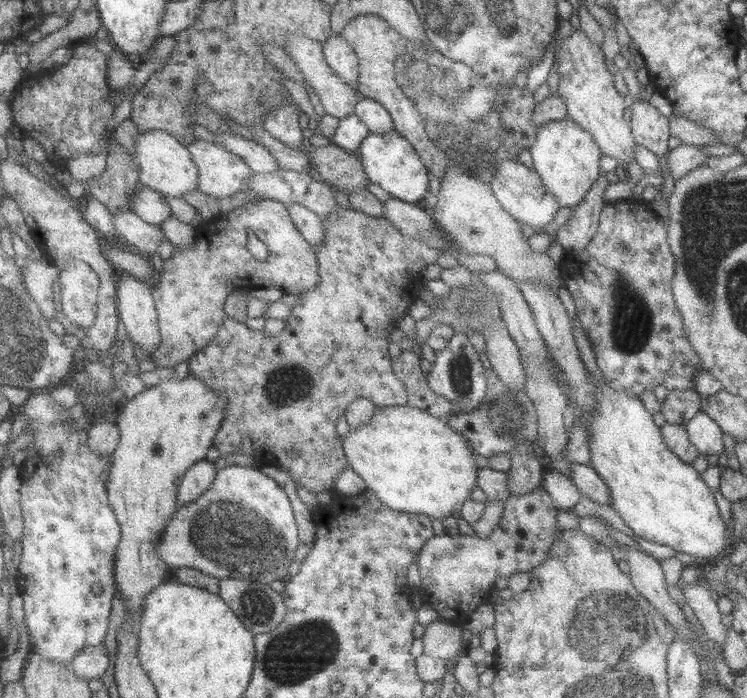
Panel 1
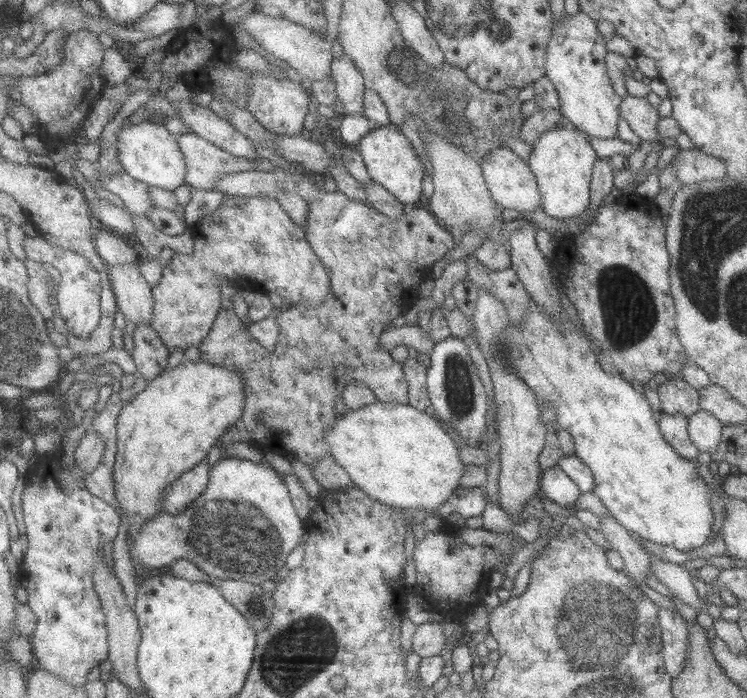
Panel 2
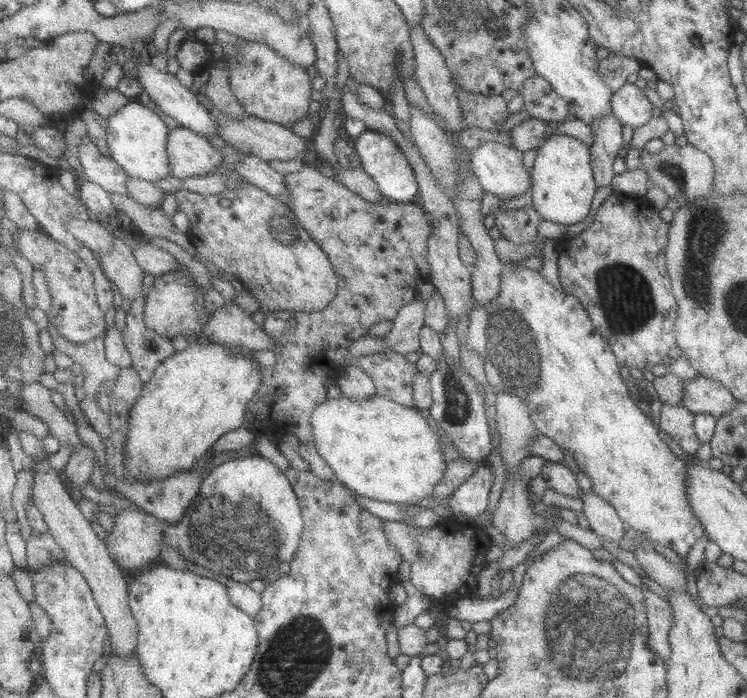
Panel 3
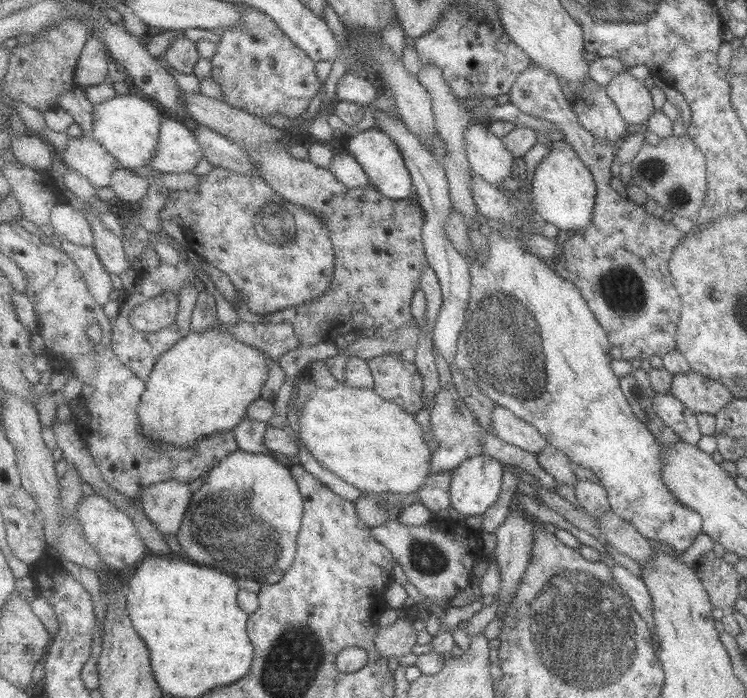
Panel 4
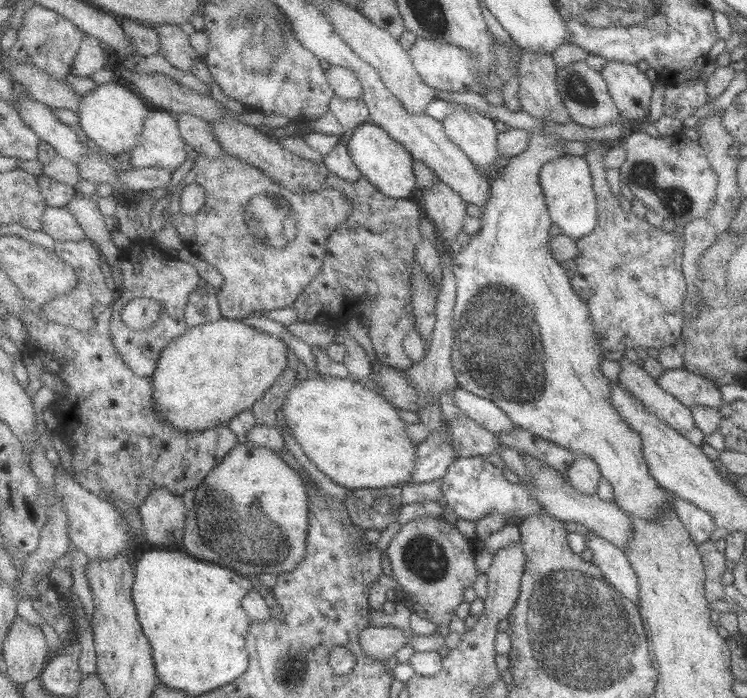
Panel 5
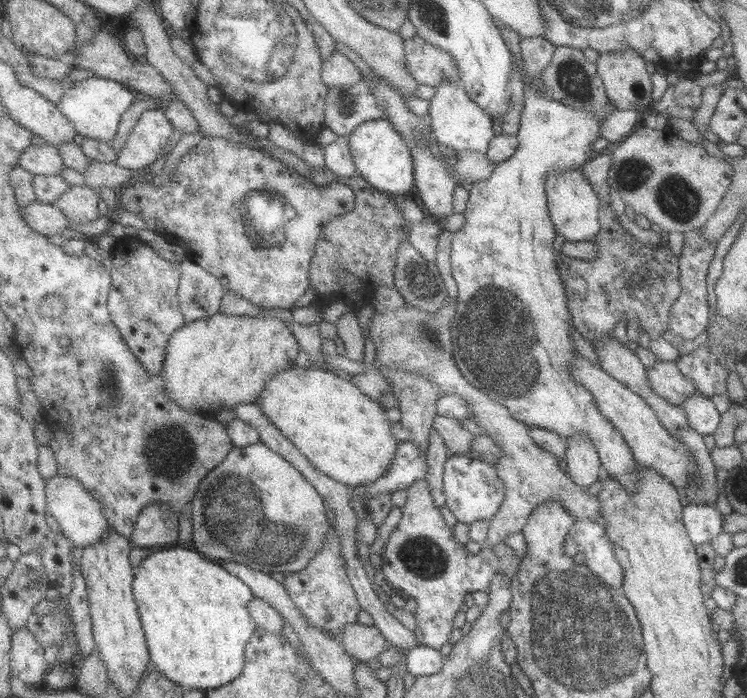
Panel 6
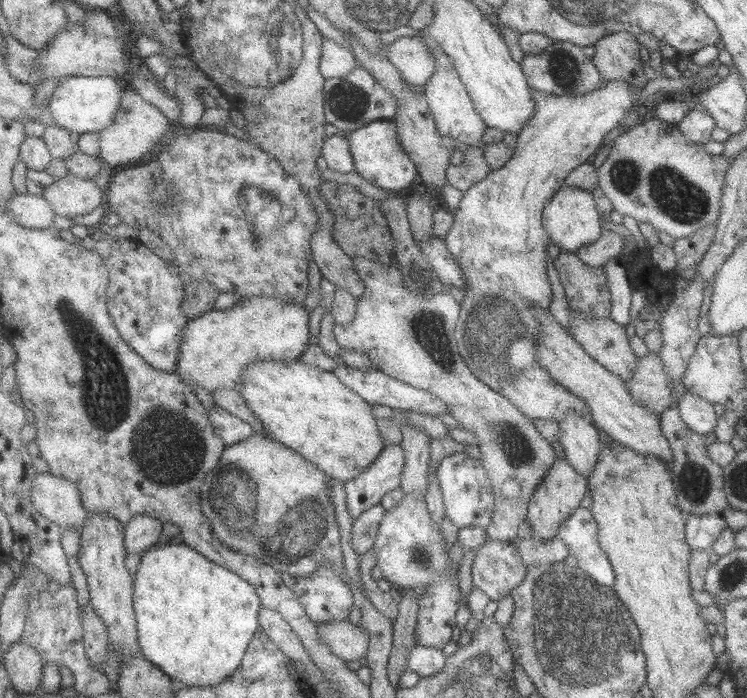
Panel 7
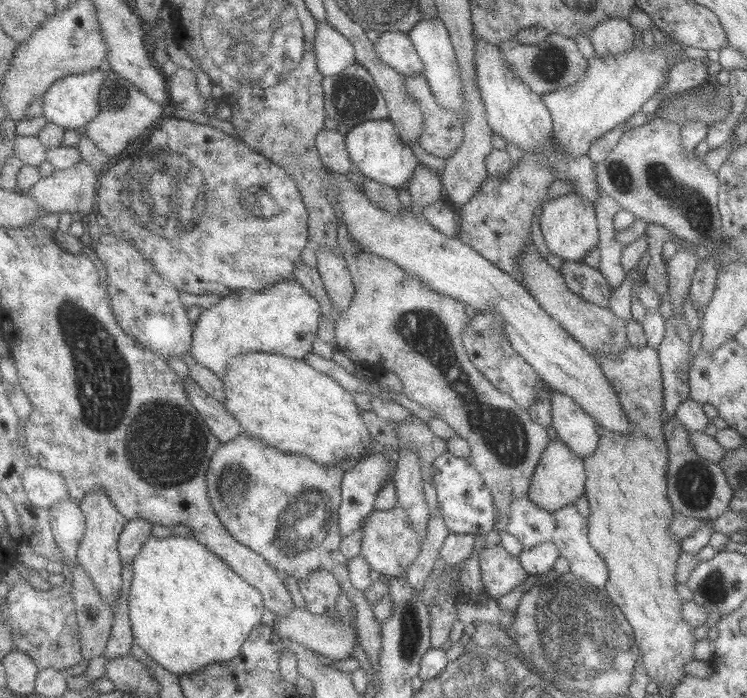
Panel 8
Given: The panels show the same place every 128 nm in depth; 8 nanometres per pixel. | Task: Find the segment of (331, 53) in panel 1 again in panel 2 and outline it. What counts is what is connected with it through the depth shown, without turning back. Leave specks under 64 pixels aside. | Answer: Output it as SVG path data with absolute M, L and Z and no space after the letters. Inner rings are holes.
M344 53L333 63L333 74L338 83L339 96L347 107L345 115L366 116L365 98L369 88L361 69L349 57Z

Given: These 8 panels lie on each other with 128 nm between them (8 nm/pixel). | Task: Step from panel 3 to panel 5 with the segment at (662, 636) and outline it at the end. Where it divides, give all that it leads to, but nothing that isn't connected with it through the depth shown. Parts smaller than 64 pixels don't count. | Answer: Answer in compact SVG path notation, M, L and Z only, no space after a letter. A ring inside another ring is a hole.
M594 531L585 536L585 544L594 553L592 564L602 570L606 580L636 606L640 606L640 582L625 552Z

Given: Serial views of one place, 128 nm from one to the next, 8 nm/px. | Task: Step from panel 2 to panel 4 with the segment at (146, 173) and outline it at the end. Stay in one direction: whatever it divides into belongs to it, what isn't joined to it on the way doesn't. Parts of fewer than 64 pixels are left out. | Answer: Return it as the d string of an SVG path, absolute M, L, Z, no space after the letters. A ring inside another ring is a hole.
M118 94L116 97L96 105L96 123L94 123L94 138L101 142L120 162L124 168L136 170L150 166L150 161L160 150L160 131L164 128L164 119L168 115L164 109L152 99L136 94Z

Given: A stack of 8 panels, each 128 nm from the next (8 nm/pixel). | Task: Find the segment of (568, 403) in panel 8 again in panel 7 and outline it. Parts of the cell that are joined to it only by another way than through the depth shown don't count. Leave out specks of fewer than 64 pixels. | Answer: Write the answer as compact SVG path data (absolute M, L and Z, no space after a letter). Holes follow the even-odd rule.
M569 412L559 422L560 443L566 455L565 459L586 478L590 478L590 473L598 463L598 457L603 449L600 433L590 421L582 414Z

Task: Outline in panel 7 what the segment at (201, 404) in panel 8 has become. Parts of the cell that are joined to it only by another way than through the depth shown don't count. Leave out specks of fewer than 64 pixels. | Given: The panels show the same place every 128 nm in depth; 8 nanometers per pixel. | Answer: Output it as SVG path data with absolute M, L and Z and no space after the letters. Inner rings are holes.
M219 405L211 408L209 414L212 415L212 422L215 423L216 430L227 442L228 447L244 442L257 434L254 425Z

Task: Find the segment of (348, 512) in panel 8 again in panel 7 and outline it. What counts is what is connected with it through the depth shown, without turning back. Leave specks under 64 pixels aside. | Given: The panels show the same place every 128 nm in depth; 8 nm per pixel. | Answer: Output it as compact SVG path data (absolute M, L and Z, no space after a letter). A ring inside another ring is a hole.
M401 444L388 445L372 468L366 469L360 477L348 481L348 504L354 518L360 518L366 510L378 506L384 497L402 488L402 477L408 465L408 456Z

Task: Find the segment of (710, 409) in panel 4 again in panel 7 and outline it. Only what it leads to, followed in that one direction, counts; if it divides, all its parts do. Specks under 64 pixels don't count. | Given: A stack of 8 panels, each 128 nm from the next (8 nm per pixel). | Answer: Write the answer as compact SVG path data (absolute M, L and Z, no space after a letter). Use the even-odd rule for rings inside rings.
M658 353L638 357L633 378L625 380L631 398L645 410L660 417L672 403L672 386Z

